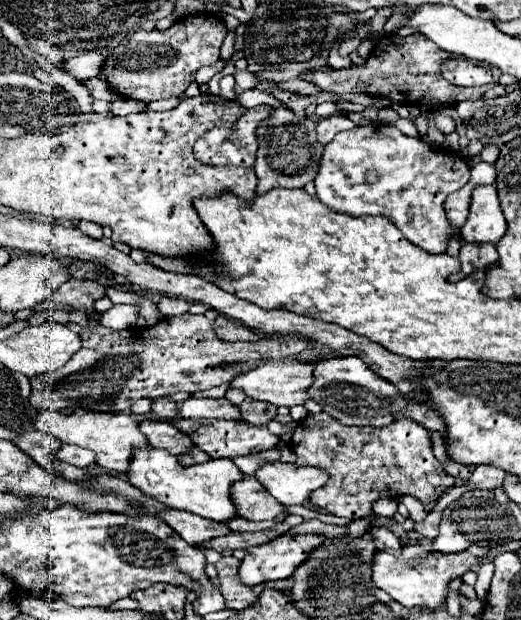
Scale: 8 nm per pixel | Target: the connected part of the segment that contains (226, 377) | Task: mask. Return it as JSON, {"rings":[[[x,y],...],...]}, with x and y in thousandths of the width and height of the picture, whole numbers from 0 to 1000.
{"rings":[[[351,506],[317,513],[294,529],[251,529],[251,532],[209,532],[198,526],[171,523],[155,535],[159,561],[113,597],[90,600],[60,610],[60,639],[56,648],[71,661],[125,661],[144,655],[163,655],[190,665],[244,665],[248,655],[267,642],[309,642],[332,632],[390,632],[409,623],[424,623],[428,616],[443,616],[459,594],[493,594],[512,581],[543,581],[562,574],[593,558],[585,545],[501,545],[497,552],[428,552],[417,545],[409,532],[409,516],[397,510]]]}

